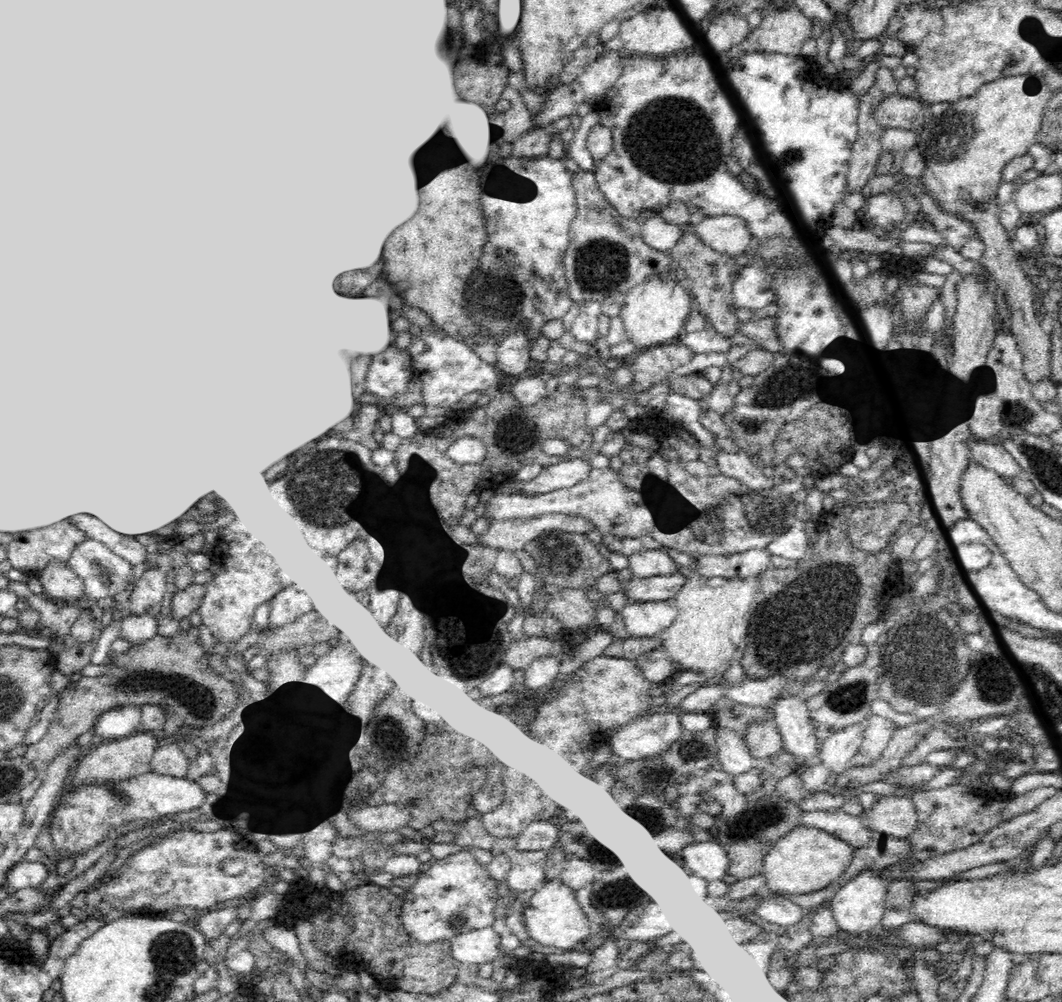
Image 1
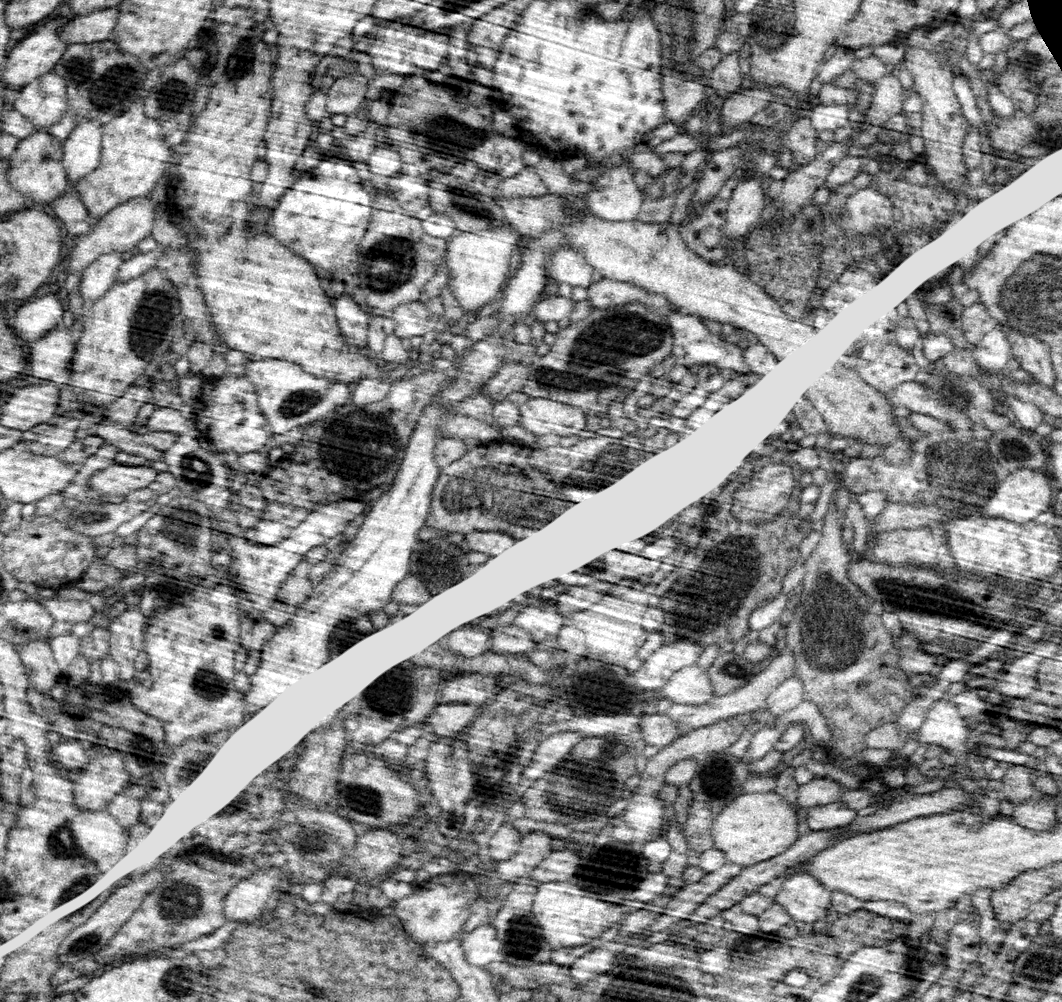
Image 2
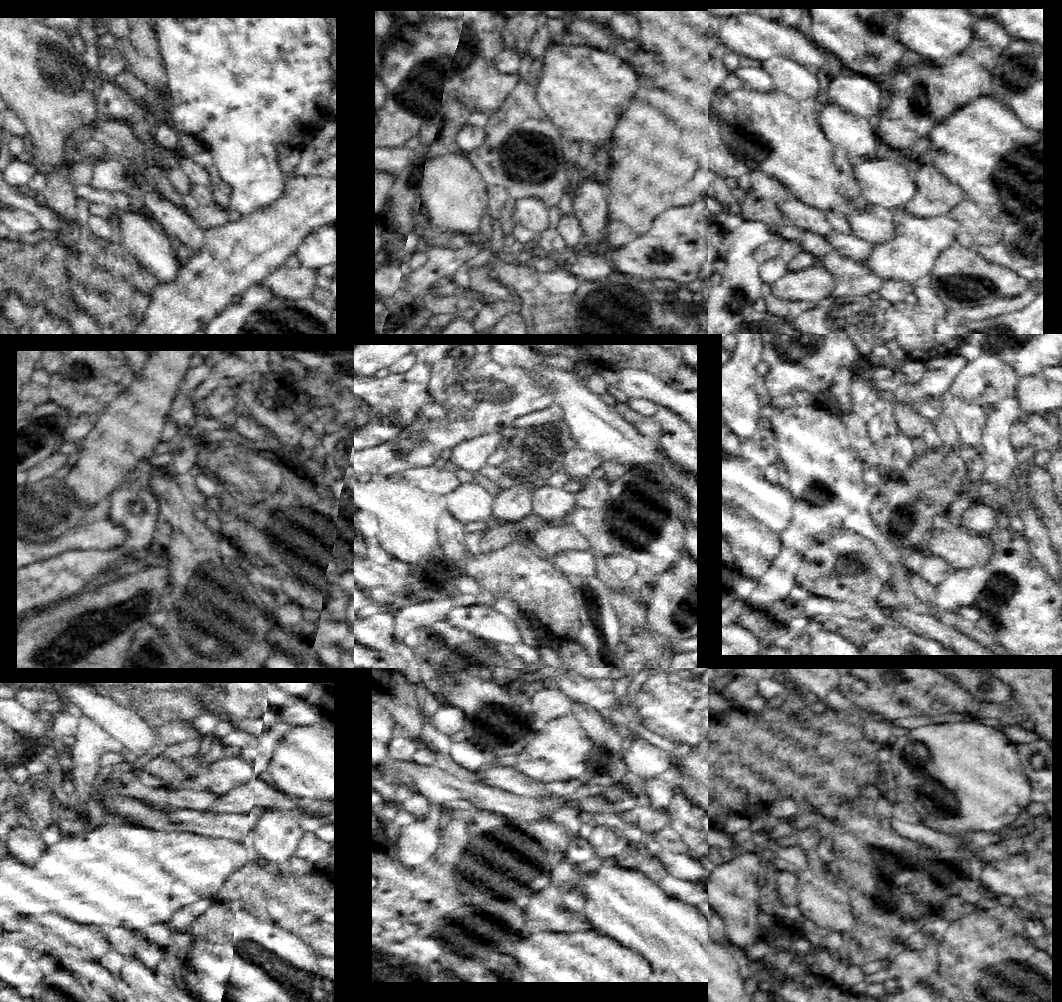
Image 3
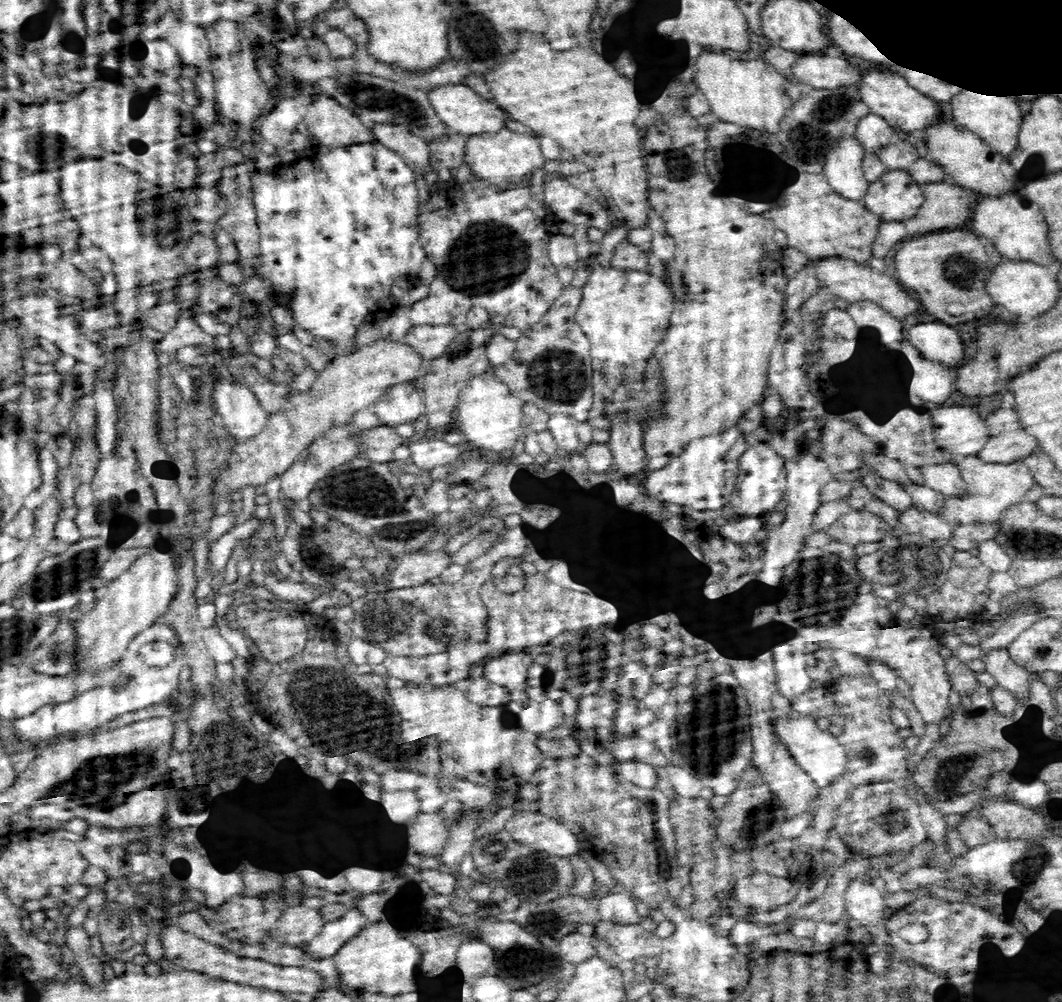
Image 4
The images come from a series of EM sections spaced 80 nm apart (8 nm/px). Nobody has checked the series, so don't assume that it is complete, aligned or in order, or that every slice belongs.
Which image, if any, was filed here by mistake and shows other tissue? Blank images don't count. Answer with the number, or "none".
none

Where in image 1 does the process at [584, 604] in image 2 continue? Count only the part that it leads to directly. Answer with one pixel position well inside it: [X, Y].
[663, 588]

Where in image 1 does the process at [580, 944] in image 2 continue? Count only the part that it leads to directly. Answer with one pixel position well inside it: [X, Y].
[552, 915]

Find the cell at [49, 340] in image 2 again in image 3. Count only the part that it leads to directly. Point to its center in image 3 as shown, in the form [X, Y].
[854, 136]

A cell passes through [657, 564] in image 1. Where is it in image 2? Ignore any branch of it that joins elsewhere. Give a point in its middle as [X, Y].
[496, 545]

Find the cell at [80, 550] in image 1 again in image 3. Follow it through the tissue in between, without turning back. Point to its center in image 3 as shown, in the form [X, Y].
[986, 380]

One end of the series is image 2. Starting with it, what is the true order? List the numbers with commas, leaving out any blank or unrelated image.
2, 3, 4, 1

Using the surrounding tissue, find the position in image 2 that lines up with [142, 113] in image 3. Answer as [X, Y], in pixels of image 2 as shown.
[703, 94]

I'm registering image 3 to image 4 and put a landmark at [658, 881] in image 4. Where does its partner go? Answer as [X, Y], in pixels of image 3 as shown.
[598, 663]

